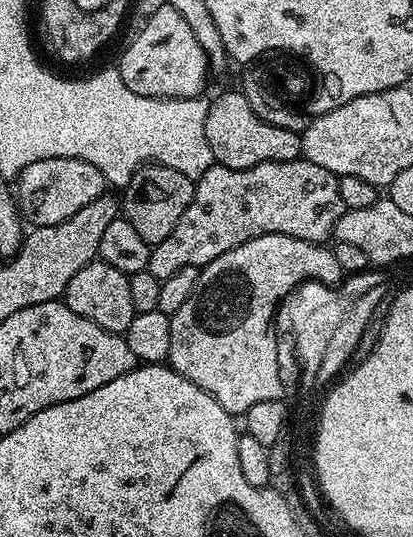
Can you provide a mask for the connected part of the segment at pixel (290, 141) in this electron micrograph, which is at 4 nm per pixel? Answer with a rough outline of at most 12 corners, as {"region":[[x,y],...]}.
{"region":[[241,90],[210,100],[204,134],[229,168],[288,162],[302,137],[264,122]]}

